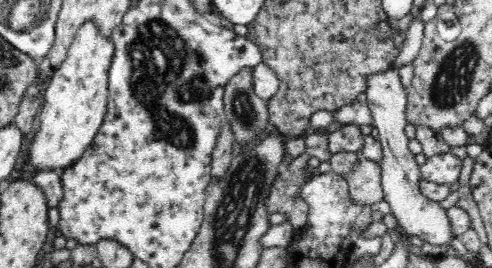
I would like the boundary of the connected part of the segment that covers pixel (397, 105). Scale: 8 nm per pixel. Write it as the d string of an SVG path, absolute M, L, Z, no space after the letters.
M393 67L386 72L378 72L368 76L366 97L369 110L371 111L374 125L380 133L380 142L384 157L381 161L381 185L383 199L388 202L397 220L398 226L408 235L420 237L424 243L442 246L450 245L456 237L452 231L450 219L446 209L440 203L430 200L421 193L421 171L415 162L415 156L408 148L409 139L406 137L405 128L407 117L407 91L403 88L399 77L399 69Z

